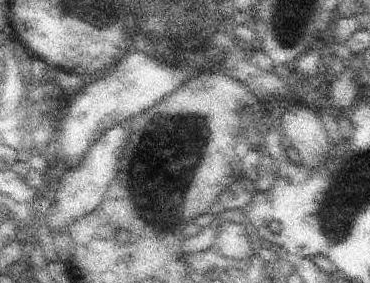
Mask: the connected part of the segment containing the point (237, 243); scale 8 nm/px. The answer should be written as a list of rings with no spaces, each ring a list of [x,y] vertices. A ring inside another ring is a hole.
[[[231,217],[226,223],[219,226],[215,240],[219,255],[231,257],[231,259],[248,259],[249,261],[254,246],[245,229],[245,224]]]

